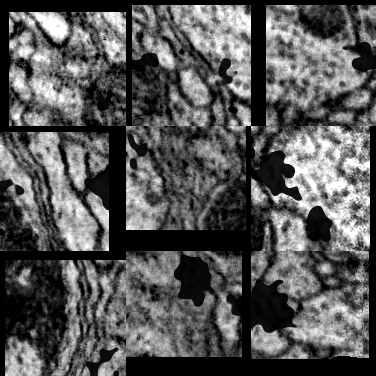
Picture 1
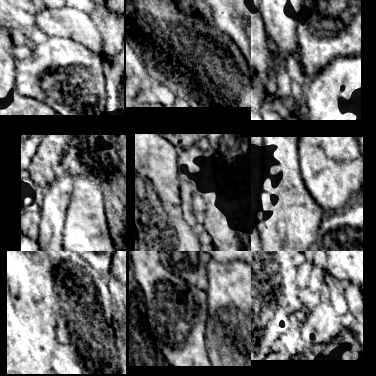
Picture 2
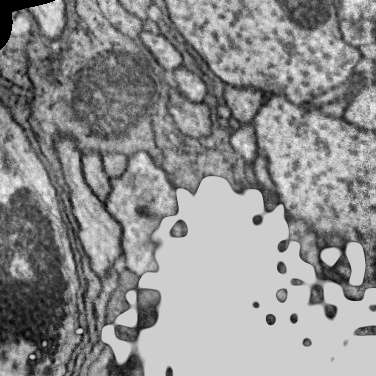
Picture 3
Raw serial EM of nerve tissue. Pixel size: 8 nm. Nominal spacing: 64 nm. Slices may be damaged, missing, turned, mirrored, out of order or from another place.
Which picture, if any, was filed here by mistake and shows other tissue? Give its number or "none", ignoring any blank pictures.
2

